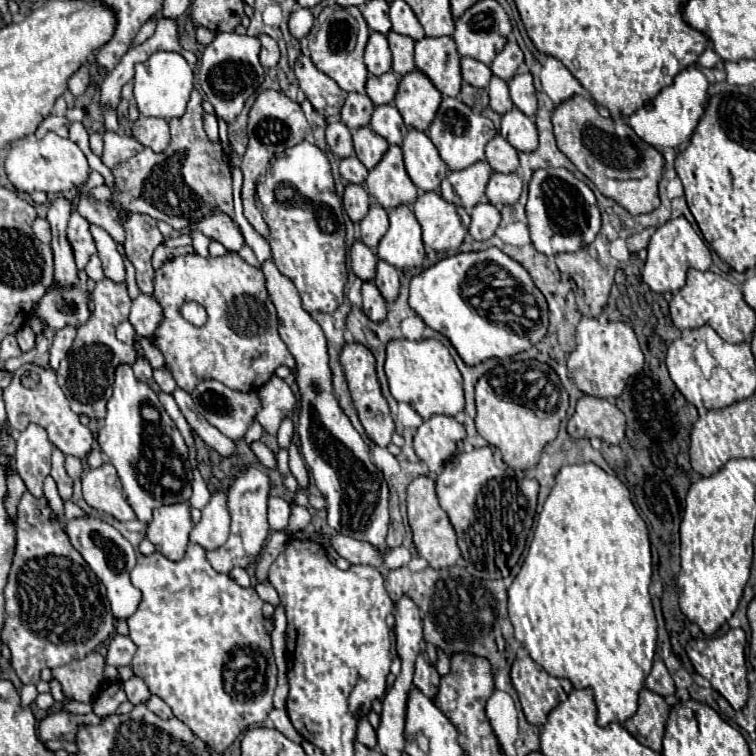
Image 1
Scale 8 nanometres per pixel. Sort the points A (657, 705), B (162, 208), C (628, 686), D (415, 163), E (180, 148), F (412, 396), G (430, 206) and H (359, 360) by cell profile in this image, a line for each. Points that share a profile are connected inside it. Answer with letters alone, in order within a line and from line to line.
A
B E
C
D
F
G
H

